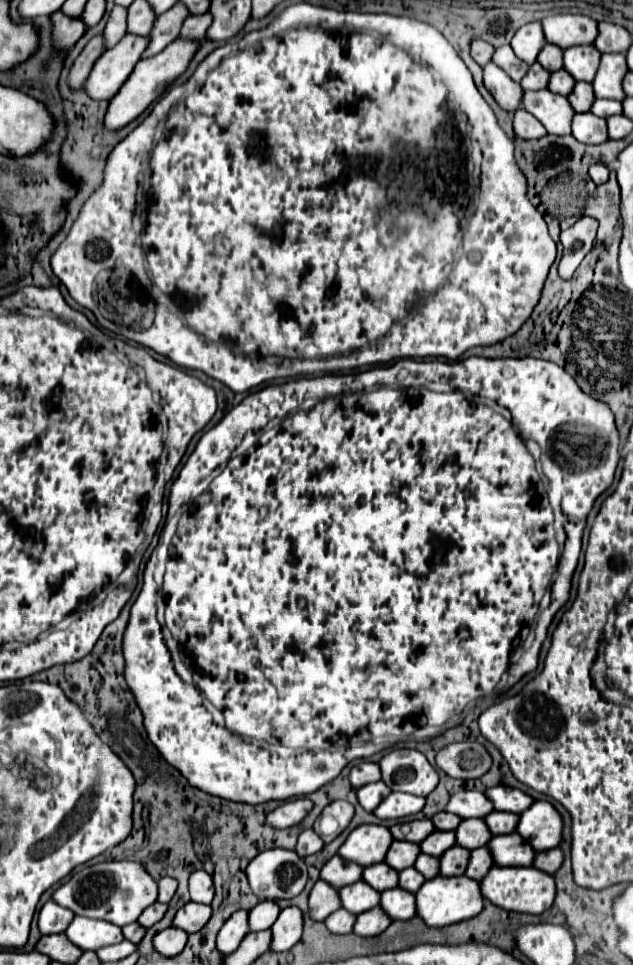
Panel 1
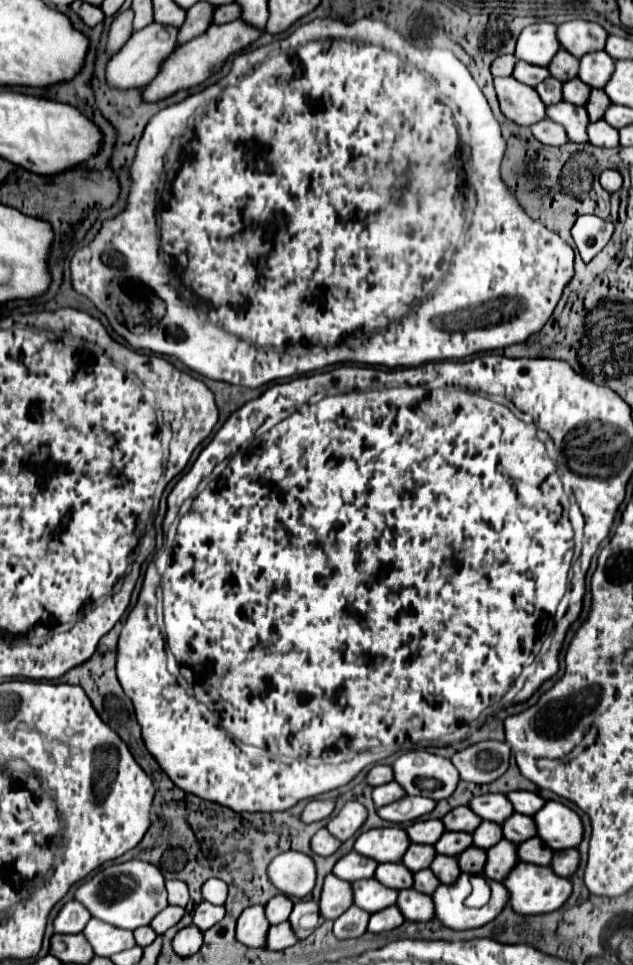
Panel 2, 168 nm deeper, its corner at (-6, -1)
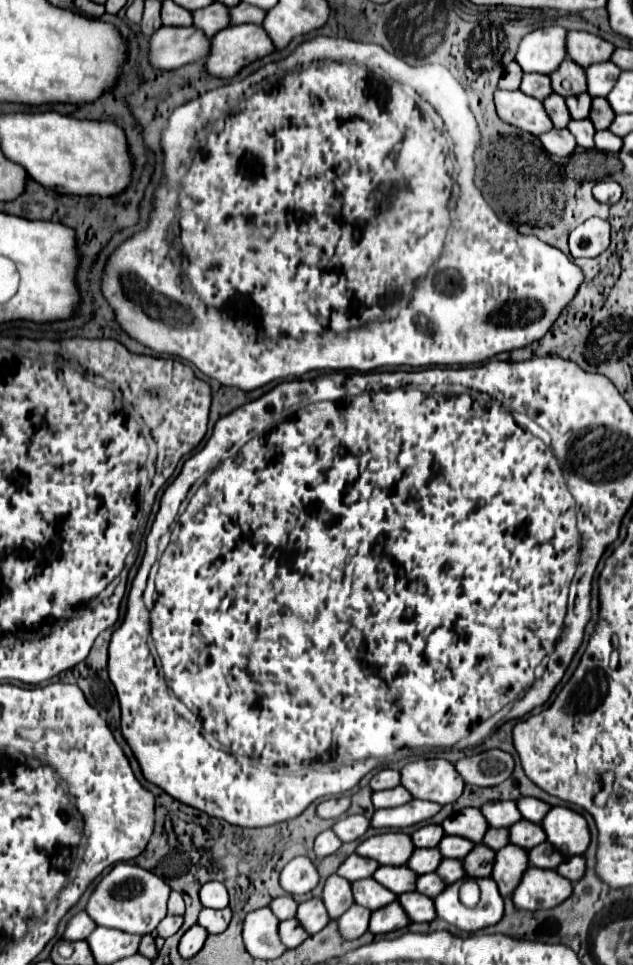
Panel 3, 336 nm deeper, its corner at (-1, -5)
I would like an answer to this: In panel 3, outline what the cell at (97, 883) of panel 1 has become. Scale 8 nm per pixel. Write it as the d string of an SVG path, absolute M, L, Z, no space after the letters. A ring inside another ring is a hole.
M116 864L94 888L88 898L86 912L98 924L116 928L128 934L152 934L158 922L166 916L166 900L170 886L156 874L136 864Z

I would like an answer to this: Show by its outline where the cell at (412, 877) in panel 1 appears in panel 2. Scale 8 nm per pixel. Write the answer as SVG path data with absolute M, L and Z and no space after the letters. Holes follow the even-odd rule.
M429 868L415 872L415 884L413 884L415 890L419 890L423 894L433 894L433 890L437 890L439 884L441 884L441 880Z

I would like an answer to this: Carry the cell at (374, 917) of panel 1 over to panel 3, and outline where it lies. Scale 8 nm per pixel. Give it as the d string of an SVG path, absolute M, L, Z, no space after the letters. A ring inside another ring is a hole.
M392 902L376 912L372 912L370 918L370 932L372 934L386 934L392 930L400 930L408 926L410 920L406 920L406 914L398 902Z

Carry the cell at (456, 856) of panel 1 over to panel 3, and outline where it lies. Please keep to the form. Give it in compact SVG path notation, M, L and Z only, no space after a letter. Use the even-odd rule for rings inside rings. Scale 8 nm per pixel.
M476 844L470 854L462 860L464 872L468 878L486 878L492 872L492 862L494 862L496 852L490 850L484 844Z

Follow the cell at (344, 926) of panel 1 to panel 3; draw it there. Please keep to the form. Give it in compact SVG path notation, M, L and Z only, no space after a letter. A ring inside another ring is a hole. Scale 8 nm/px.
M352 904L346 914L342 914L336 922L338 922L338 932L344 940L356 940L360 938L366 930L368 930L368 920L370 920L370 910Z

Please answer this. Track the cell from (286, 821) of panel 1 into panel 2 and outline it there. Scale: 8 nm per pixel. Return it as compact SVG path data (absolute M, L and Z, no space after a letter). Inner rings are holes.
M311 800L305 810L303 810L303 816L301 820L303 822L315 822L315 820L323 820L327 816L331 816L335 810L335 800Z

